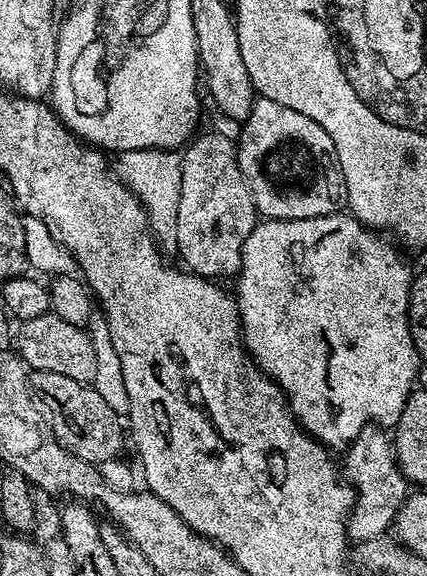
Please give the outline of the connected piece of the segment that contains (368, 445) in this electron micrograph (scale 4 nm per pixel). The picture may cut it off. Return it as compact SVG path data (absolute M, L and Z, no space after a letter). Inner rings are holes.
M369 426L356 436L351 445L352 457L348 460L350 482L358 482L354 492L362 492L364 506L368 506L368 518L362 526L362 542L385 535L393 527L400 505L404 503L410 492L409 481L401 474L400 467L396 465L396 454L393 441L383 432L383 427Z

